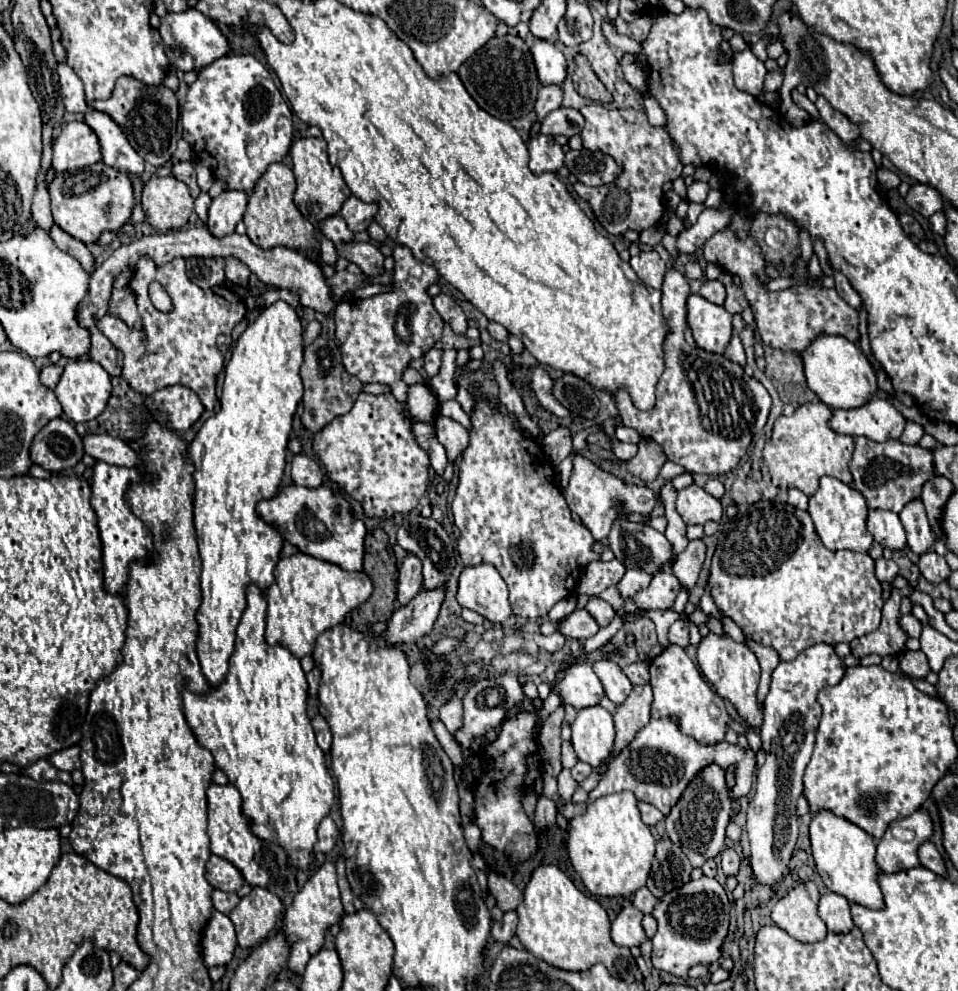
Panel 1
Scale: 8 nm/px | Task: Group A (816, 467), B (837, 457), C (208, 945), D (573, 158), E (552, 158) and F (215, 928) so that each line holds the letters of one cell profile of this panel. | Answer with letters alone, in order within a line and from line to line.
A B
C F
D
E

